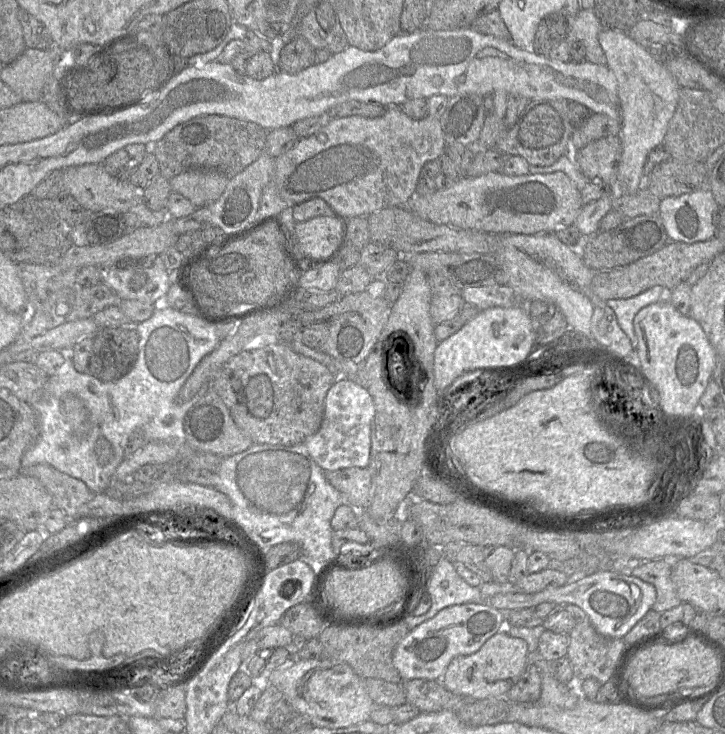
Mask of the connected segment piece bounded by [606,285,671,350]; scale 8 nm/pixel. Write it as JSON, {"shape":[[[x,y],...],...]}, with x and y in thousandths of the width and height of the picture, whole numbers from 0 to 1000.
{"shape":[[[903,388],[869,406],[836,410],[836,414],[847,424],[855,447],[869,462],[873,475],[879,475],[879,459],[873,446],[876,429],[886,420],[917,407],[923,395],[926,394]]]}

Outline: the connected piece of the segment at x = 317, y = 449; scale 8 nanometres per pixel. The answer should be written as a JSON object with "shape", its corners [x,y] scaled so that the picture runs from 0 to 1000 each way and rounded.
{"shape":[[[465,515],[451,534],[443,580],[419,601],[419,606],[447,643],[481,636],[506,638],[510,631],[516,567],[517,552],[508,531],[490,515]]]}

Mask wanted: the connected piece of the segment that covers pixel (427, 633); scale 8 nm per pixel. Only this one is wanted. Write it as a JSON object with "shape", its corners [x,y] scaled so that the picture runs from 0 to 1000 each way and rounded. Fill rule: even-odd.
{"shape":[[[640,822],[608,830],[599,841],[567,858],[545,881],[541,903],[554,926],[607,926],[622,902],[634,892],[661,886],[683,865],[698,837],[673,822]]]}

